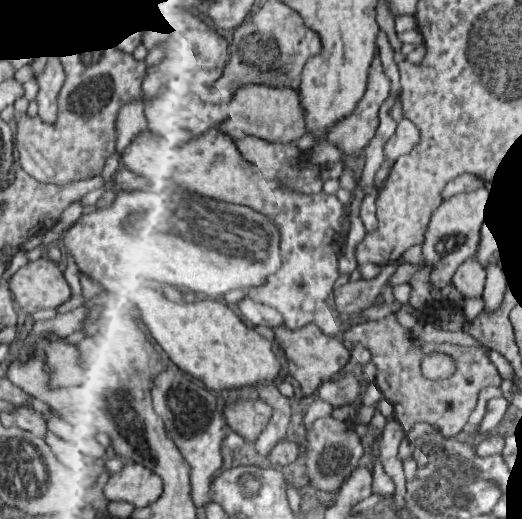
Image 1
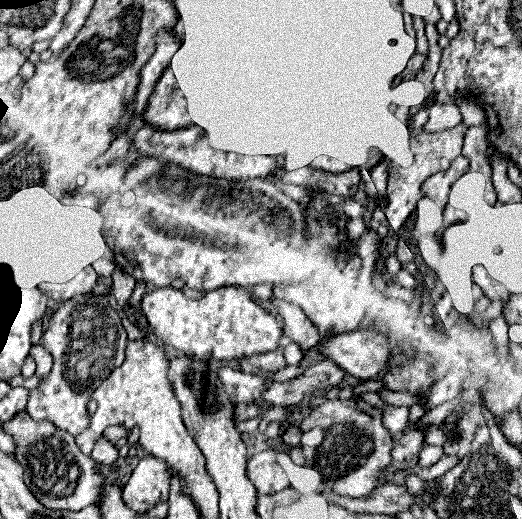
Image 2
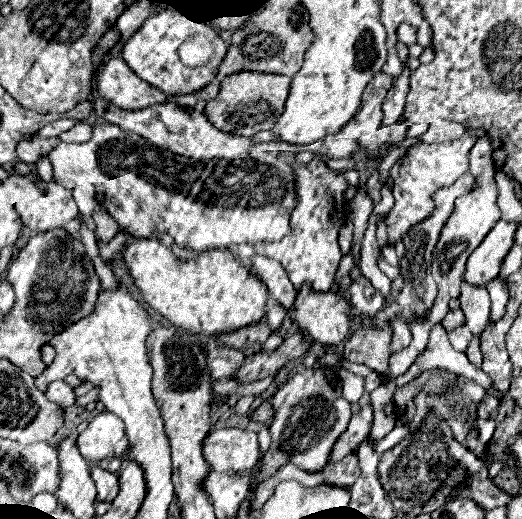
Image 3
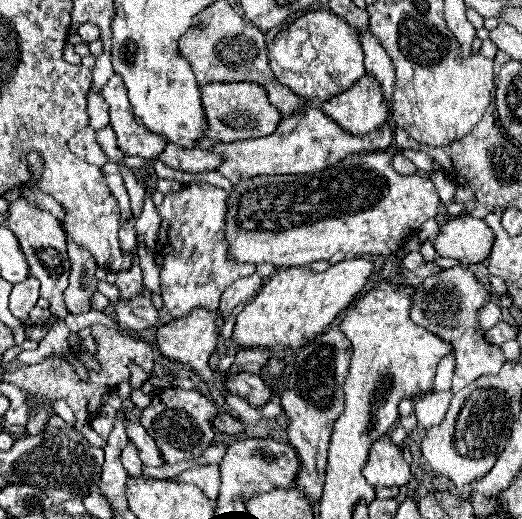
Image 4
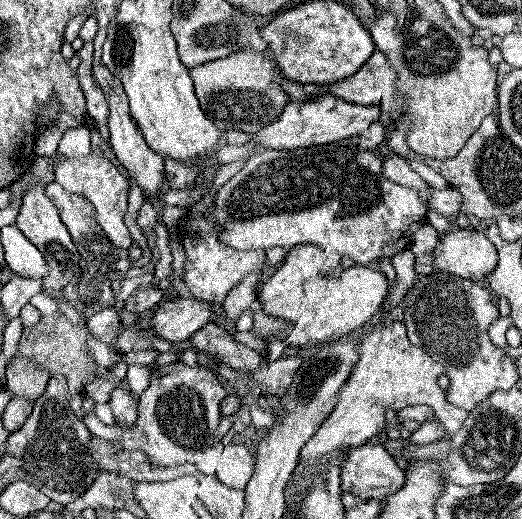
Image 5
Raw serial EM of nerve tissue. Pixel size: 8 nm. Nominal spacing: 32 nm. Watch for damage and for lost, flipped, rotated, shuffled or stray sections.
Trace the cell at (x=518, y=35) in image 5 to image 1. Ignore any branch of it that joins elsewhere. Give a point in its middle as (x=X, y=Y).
(x=7, y=94)

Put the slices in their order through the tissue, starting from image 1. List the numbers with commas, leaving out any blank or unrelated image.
1, 4, 3, 2, 5

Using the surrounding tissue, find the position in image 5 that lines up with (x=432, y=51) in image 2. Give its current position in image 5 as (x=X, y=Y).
(x=87, y=69)

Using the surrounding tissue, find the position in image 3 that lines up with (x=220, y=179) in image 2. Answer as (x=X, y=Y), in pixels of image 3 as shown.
(x=182, y=156)

